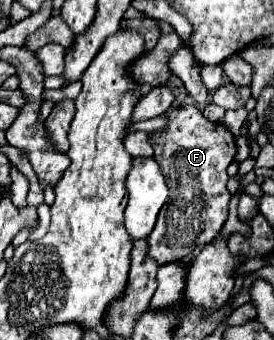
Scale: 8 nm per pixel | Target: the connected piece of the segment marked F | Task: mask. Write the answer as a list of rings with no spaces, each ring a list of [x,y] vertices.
[[[191,105],[171,107],[167,113],[167,125],[161,131],[149,133],[155,159],[167,177],[169,199],[159,211],[155,229],[149,235],[149,253],[159,263],[185,259],[197,245],[209,243],[227,221],[229,199],[227,193],[227,165],[235,159],[237,147],[233,133],[223,123],[213,123]]]

